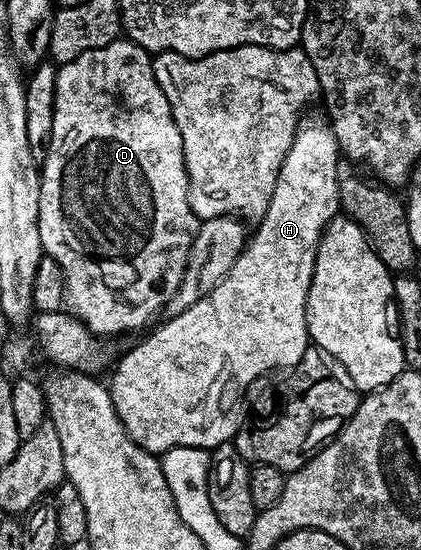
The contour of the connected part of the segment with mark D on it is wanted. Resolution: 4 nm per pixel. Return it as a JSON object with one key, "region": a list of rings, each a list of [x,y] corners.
{"region":[[[117,39],[109,43],[106,47],[98,47],[86,51],[82,55],[78,55],[73,61],[63,62],[56,71],[56,98],[54,99],[54,127],[52,134],[48,140],[48,147],[42,157],[42,168],[40,169],[40,198],[38,199],[38,235],[40,242],[44,248],[44,252],[50,259],[54,259],[54,263],[58,263],[64,272],[64,299],[66,309],[71,316],[77,317],[91,333],[96,334],[97,338],[112,337],[115,333],[124,333],[127,329],[140,329],[159,309],[163,310],[166,303],[176,294],[178,287],[184,278],[184,272],[188,270],[188,256],[190,249],[196,238],[196,233],[200,229],[201,220],[196,217],[194,211],[190,207],[190,199],[188,198],[188,172],[186,171],[186,163],[184,162],[184,140],[178,131],[178,123],[174,123],[174,115],[170,103],[166,99],[166,95],[162,91],[162,87],[158,83],[158,79],[154,75],[154,67],[152,66],[152,57],[143,49],[134,44],[133,41],[127,39]]]}

